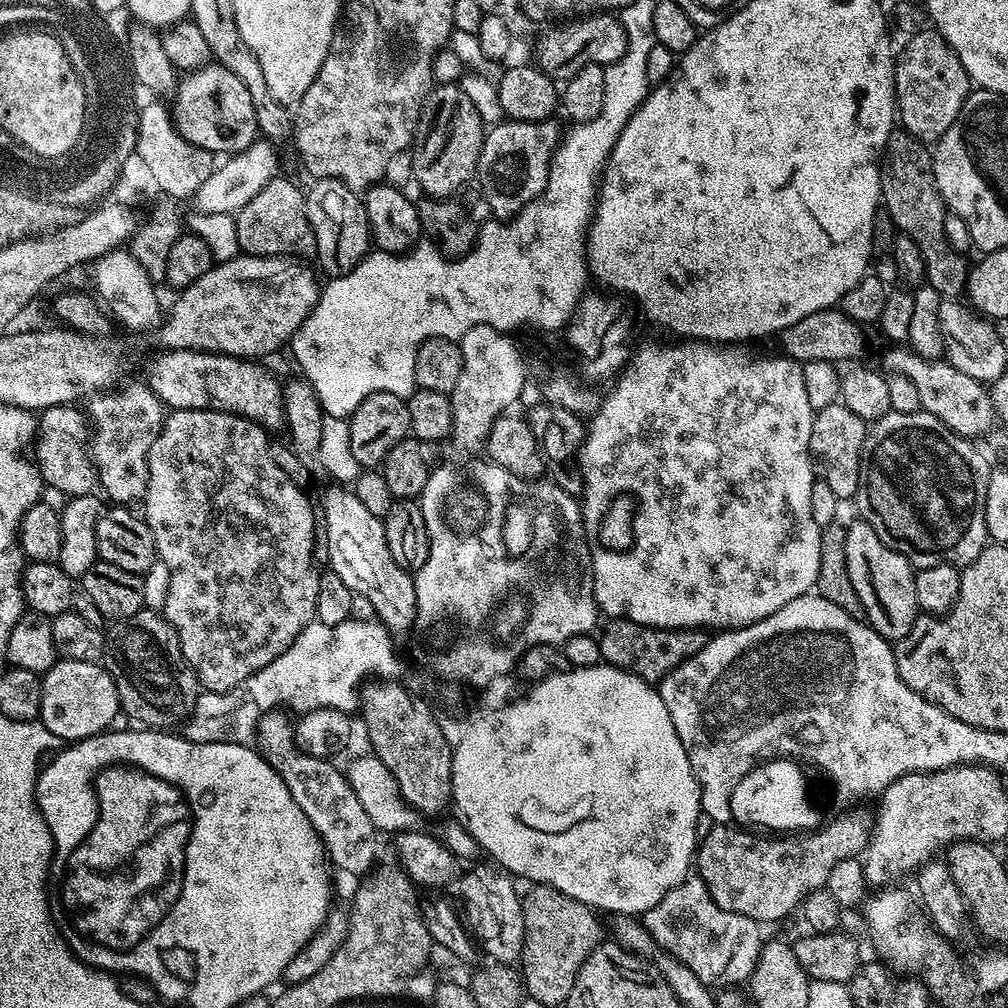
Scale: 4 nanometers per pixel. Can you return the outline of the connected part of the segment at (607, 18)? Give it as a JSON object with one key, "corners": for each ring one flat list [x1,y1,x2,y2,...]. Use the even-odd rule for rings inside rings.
{"corners":[[588,14,583,18,572,18,569,24,548,28,536,44,535,67,557,82,563,82,578,74,587,64,610,65,618,62,628,49,628,39,619,19,612,14]]}

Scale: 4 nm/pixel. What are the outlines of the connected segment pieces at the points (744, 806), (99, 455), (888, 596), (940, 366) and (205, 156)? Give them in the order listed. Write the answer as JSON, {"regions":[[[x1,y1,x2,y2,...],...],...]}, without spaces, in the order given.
{"regions":[[[777,758,765,761,752,769,750,774,731,792,729,815,740,826,746,828,768,828,770,832,804,832,817,825,818,814,810,800,808,786,795,761]],[[140,382,130,388,111,391,109,394,100,394,91,401,92,416,90,412,90,424,94,431,90,436,90,455,96,466,99,487,104,487,103,495,114,500,117,505,131,505,131,500,136,502,143,501,148,485,148,451,150,446,158,438,158,434,164,425,166,415,165,405,161,404,160,399,153,394,152,389,147,383]],[[859,518,853,520,853,524,849,523,846,527,846,570,850,570,850,582,862,602,867,623,872,625,872,629,883,640,895,642,906,638,906,634,910,634,910,626,914,626,918,615,914,590,917,569,913,568,912,563,902,554,898,554,898,550,890,550,890,546,886,546,886,542,882,542,882,538,874,534,874,526]],[[892,346,884,356,884,364,883,367,889,373,910,378,910,382,914,382,914,387,918,389,923,411,934,414,938,422,942,422,959,436,977,438,976,436,982,435,984,431,987,433,993,427,992,420,997,419,997,414,992,408,989,389,969,375,962,374,961,370,956,370,947,359,923,358,907,346]],[[152,102,146,106,143,105,139,116,139,134,136,136,135,153,142,157,155,175,160,191,179,200,193,197,198,187,202,186,213,173,216,165,215,153,186,142,175,128,171,111,166,104,164,106,158,102]]]}

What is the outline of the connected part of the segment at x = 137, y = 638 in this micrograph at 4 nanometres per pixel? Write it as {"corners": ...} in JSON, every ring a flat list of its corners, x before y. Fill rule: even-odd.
{"corners":[[141,608,125,620,117,620,106,632,106,667,114,678,114,686,118,690,118,698,123,715,137,720,137,725,147,726,152,730,168,730,188,719,194,710,194,702,202,691,194,670,186,662,182,654,182,646,178,642,178,634,159,611]]}

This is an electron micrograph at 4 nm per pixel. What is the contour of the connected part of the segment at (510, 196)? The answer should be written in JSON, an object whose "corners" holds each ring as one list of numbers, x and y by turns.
{"corners":[[505,119,491,125,484,133,484,145,476,167,484,200,495,219,507,222,519,214,532,200,544,192,548,171,552,165,552,154,562,139,562,128,555,119,538,122,522,122]]}

